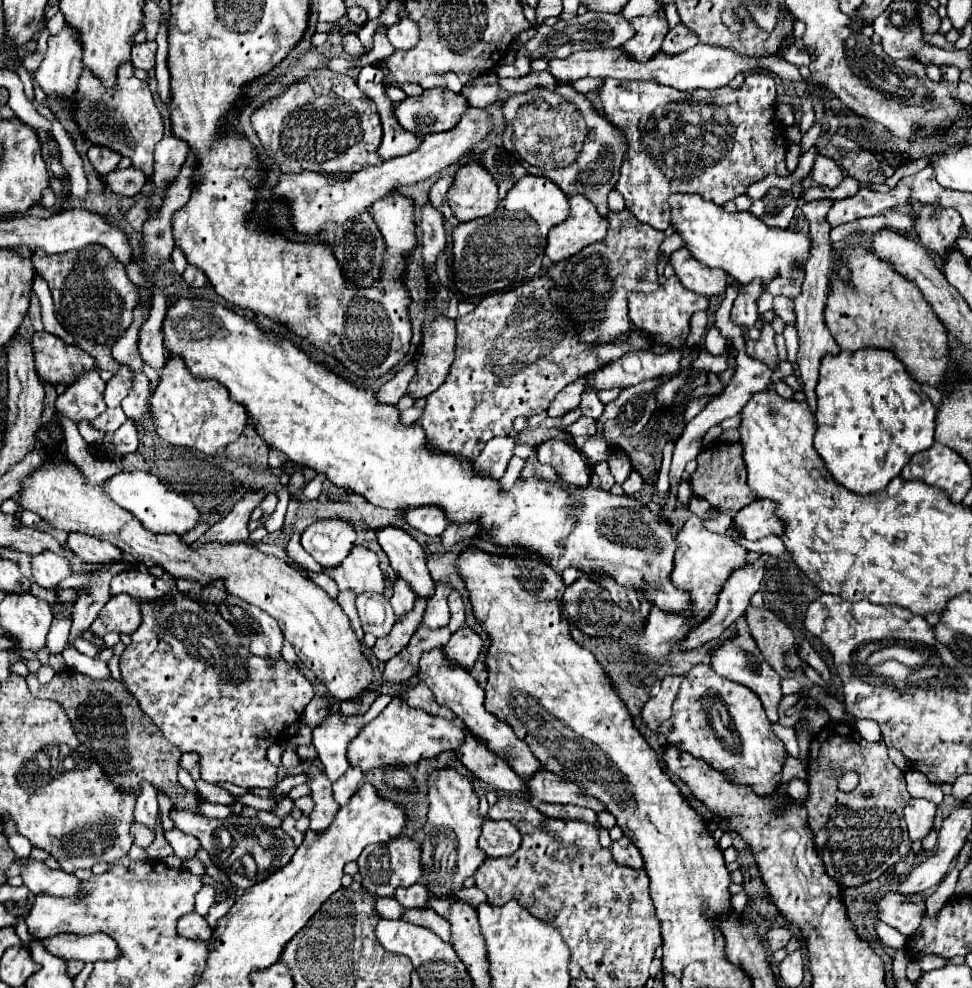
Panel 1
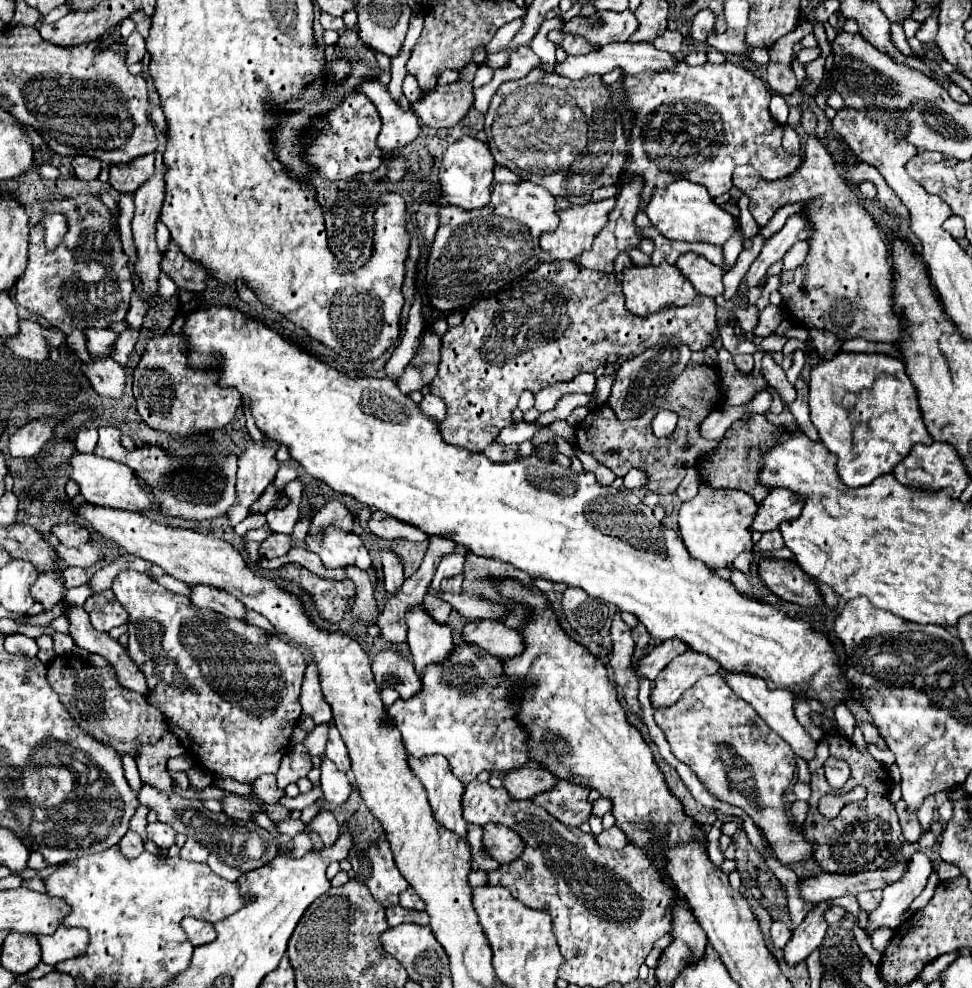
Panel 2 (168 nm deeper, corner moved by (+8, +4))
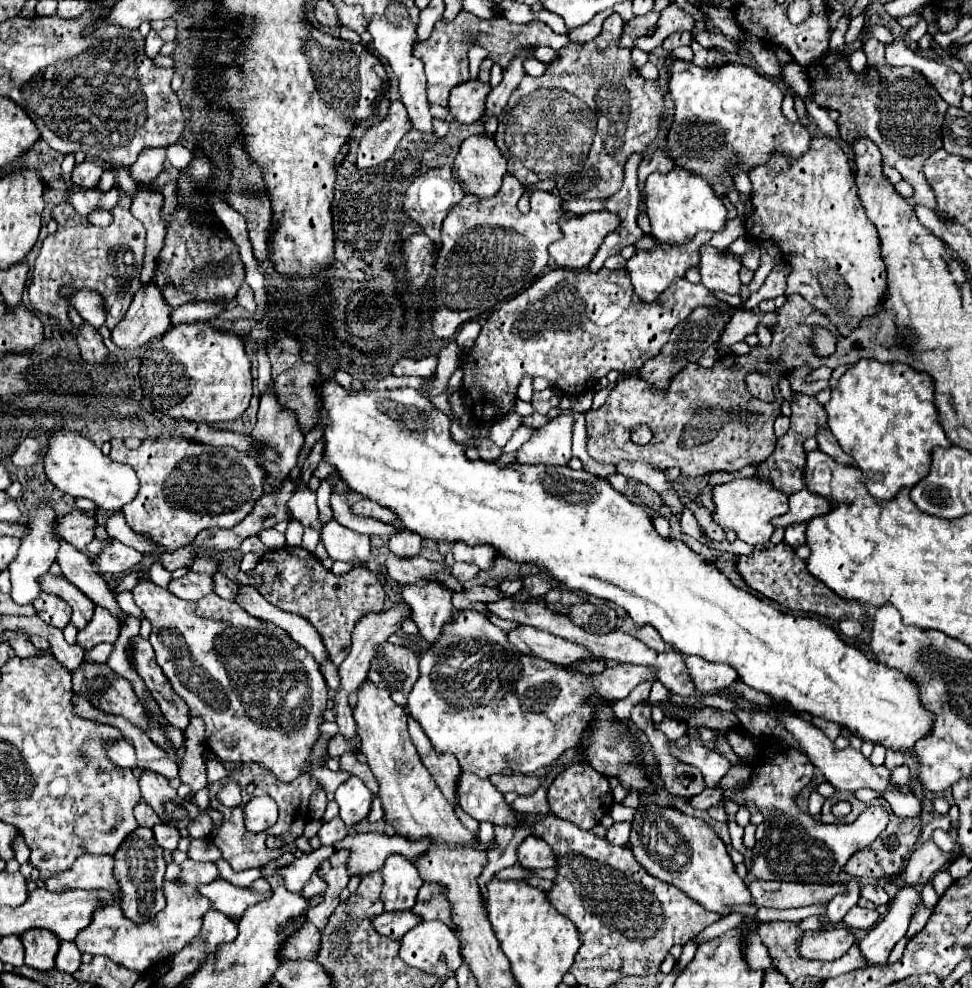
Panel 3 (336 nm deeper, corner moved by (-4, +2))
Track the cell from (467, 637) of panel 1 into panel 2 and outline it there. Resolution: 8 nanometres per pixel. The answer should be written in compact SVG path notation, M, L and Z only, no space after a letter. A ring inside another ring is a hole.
M469 621L459 633L459 643L477 645L497 659L515 657L523 651L521 635L515 629L507 629L497 621Z

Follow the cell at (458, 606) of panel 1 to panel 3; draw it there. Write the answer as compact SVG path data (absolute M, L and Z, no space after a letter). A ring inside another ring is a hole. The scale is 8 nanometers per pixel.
M453 563L451 567L451 575L459 581L459 583L467 583L469 579L473 579L479 573L479 569L475 565L467 565L467 563Z

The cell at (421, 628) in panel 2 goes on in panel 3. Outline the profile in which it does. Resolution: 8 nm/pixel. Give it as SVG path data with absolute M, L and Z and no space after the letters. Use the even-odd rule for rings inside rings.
M421 579L421 583L403 585L401 595L413 611L419 633L427 643L433 643L439 637L441 627L453 617L451 591L433 579Z

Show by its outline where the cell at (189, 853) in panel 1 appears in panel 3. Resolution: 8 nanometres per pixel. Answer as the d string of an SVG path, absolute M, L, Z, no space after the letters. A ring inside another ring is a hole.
M159 823L155 827L155 839L157 839L157 843L163 849L173 851L173 849L177 849L177 843L179 843L179 831L175 827L169 827L165 823Z

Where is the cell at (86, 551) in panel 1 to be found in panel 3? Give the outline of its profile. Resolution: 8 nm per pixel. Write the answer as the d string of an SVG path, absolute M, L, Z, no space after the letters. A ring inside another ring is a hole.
M73 511L73 513L59 519L57 533L61 535L61 539L71 543L75 549L85 551L87 545L95 537L93 527L95 527L95 519L91 515L83 513L83 511Z

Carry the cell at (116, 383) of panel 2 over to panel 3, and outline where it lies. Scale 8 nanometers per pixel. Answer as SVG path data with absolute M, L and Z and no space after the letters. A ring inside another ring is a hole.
M85 323L79 327L77 331L77 345L81 349L81 357L91 363L91 365L105 365L105 355L107 355L107 349L103 345L103 339L99 335L99 331Z

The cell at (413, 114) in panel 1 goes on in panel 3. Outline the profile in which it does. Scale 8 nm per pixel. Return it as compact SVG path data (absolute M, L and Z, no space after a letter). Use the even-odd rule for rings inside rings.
M471 79L467 83L457 85L449 95L449 111L459 123L475 123L485 111L485 99L491 91L489 83L479 79Z

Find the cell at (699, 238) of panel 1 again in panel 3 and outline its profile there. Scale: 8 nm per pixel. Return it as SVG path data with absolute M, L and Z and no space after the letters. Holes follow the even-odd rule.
M673 167L669 173L651 173L643 187L643 203L651 221L651 235L663 243L687 243L697 231L721 231L727 223L727 209L709 183L683 167Z

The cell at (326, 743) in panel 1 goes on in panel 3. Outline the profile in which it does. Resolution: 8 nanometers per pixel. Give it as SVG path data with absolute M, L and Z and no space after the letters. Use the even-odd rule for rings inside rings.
M351 775L351 779L335 791L335 801L339 805L339 817L343 819L343 823L347 827L353 827L367 819L373 795L359 777Z

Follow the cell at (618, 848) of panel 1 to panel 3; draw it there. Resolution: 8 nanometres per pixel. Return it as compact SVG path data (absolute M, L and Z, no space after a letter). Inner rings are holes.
M613 823L607 829L605 839L609 839L609 843L613 843L613 845L629 845L629 833L631 833L629 823Z

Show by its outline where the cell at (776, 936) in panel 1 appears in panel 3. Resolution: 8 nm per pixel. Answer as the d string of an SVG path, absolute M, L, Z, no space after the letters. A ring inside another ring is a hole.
M835 927L825 931L805 931L801 937L799 953L807 959L821 959L821 961L835 961L843 957L851 945L855 945L855 935L847 929Z

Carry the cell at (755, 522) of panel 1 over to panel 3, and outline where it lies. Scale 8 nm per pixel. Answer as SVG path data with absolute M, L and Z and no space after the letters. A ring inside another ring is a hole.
M801 489L801 491L789 495L789 511L781 517L775 517L773 525L775 527L787 527L787 525L803 523L803 521L809 521L813 517L827 515L833 507L835 507L835 503L825 499L823 495L809 493L807 489Z

